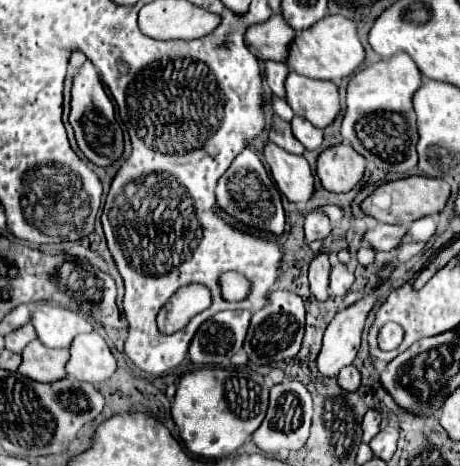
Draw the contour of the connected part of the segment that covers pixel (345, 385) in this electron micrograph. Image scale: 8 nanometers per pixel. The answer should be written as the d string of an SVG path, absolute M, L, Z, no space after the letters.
M349 365L349 367L341 369L341 373L337 377L337 383L341 385L343 391L349 391L351 393L351 391L357 391L357 387L361 383L361 375L359 375L359 371L353 365Z

